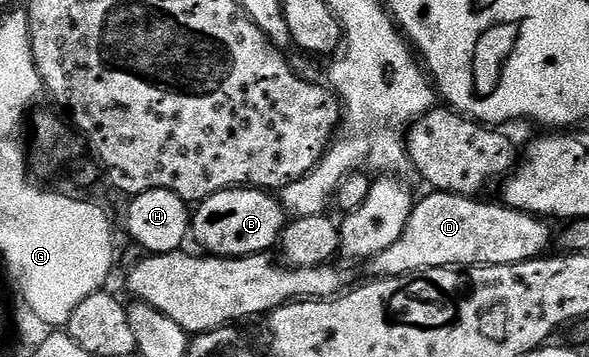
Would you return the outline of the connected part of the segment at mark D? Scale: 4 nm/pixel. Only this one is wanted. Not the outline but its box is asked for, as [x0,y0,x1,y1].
[368,192,552,277]

